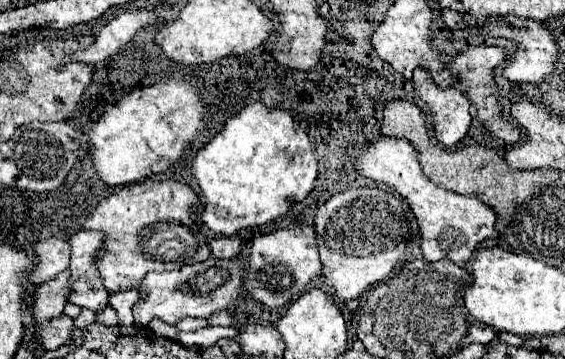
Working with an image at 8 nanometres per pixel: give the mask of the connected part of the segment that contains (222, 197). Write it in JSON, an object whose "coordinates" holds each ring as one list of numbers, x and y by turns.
{"coordinates":[[255,102,243,108,235,118,229,118,223,130,217,132,195,154,193,176,205,198,203,210,199,210,201,224,205,224,209,230,217,234,233,236,243,228,261,226,275,220,277,216,287,214,293,204,307,198,317,178,317,160,313,156,309,136,299,128,299,124,293,120,289,112,279,108,269,110,265,104]]}

